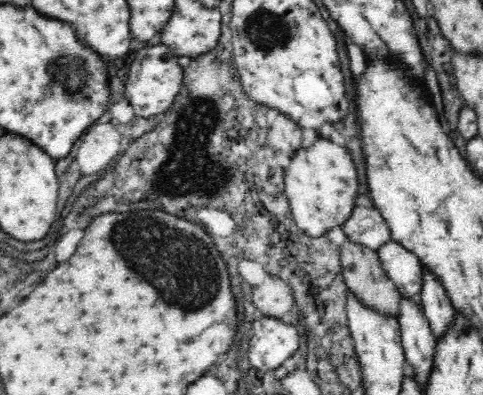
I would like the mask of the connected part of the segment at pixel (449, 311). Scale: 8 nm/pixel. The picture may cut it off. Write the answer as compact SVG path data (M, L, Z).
M424 269L422 294L419 303L423 308L425 319L429 321L431 333L435 340L446 335L448 328L456 317L455 308L451 305L451 299L447 297L443 285L429 269Z

